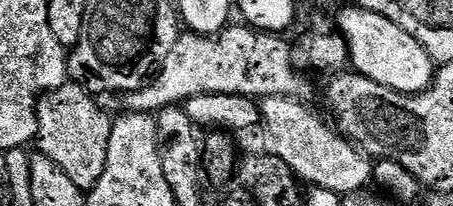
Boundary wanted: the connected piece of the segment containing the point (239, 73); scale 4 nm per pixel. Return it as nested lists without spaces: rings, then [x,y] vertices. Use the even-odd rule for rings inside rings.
[[[252,26],[226,27],[216,36],[199,36],[186,31],[178,35],[167,62],[145,87],[120,97],[122,113],[156,114],[161,108],[180,105],[199,94],[235,94],[264,98],[266,96],[300,97],[301,76],[293,65],[293,52],[280,35],[263,32]]]

